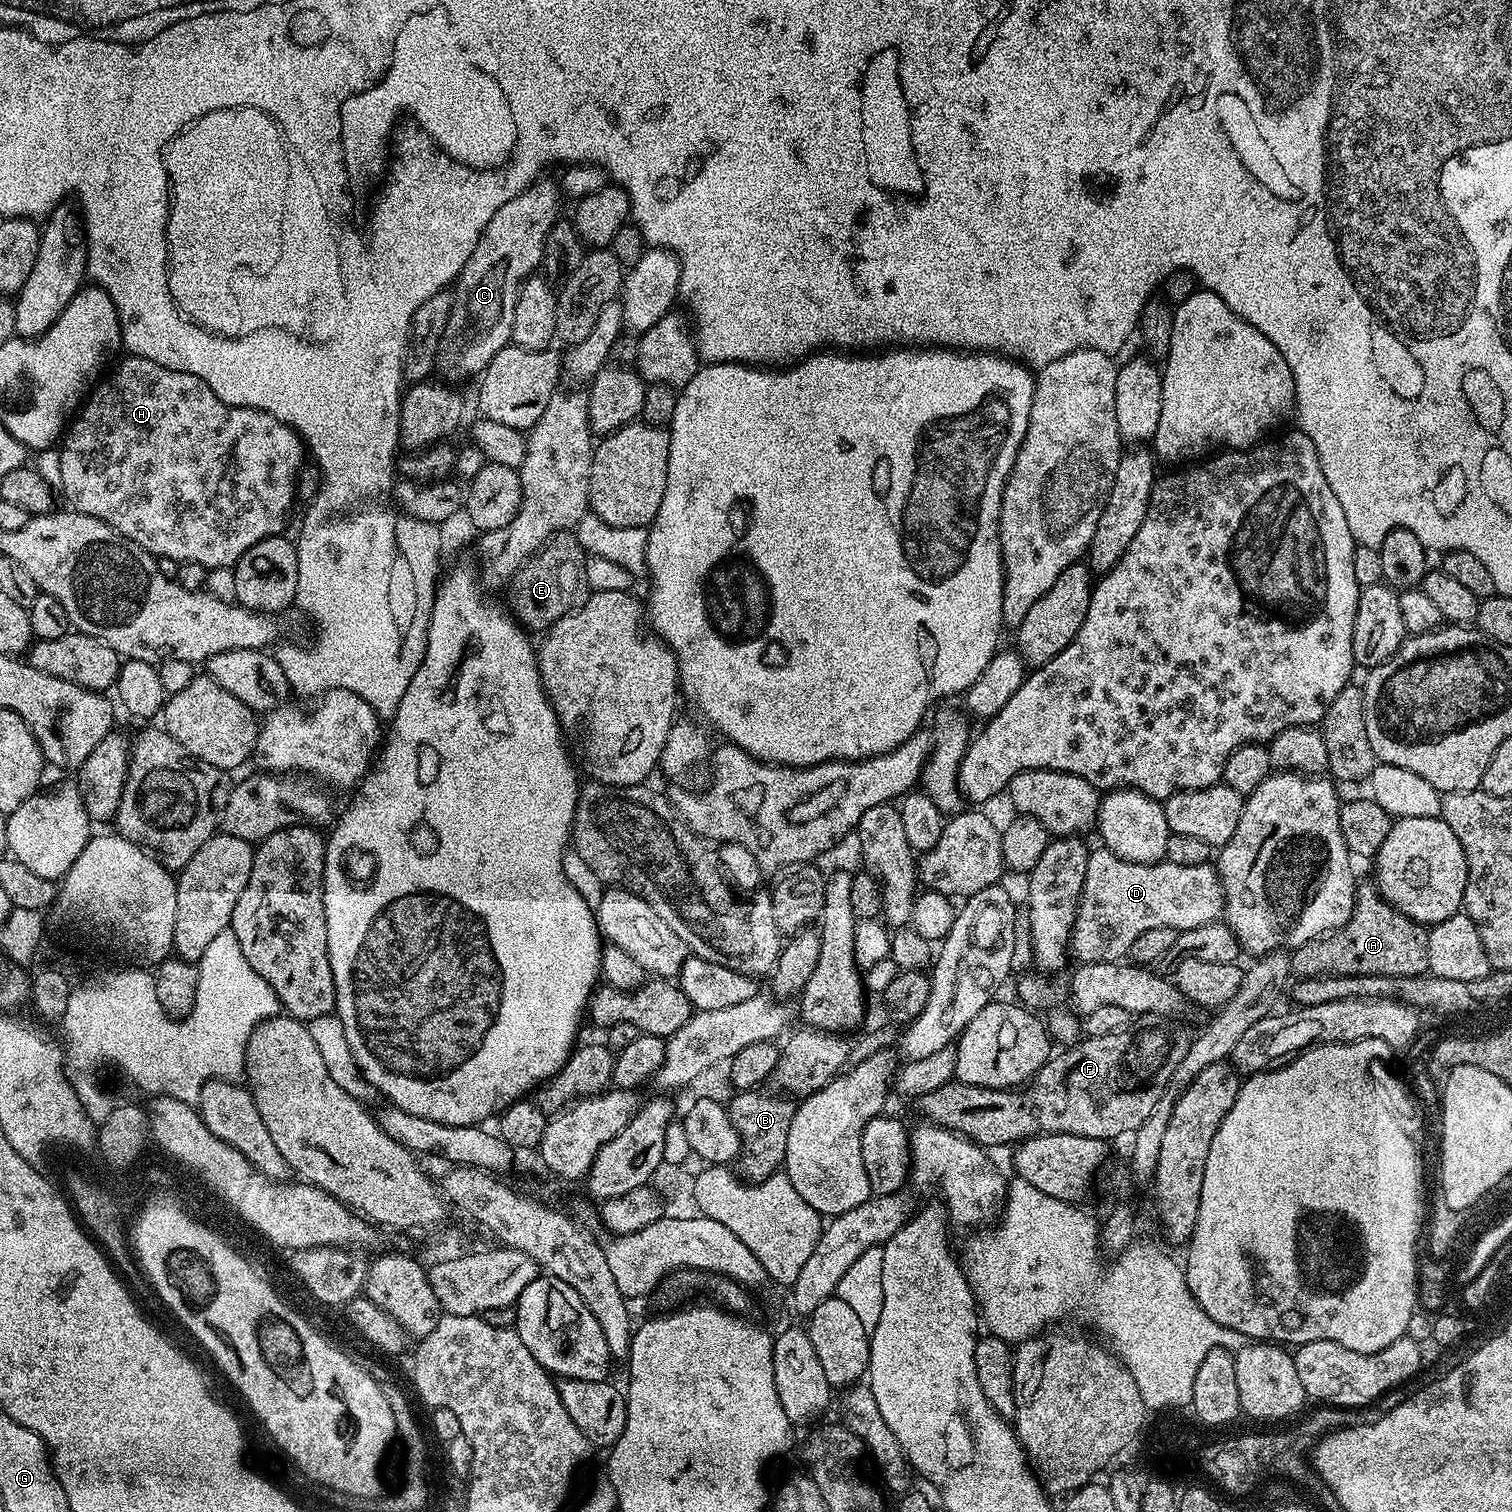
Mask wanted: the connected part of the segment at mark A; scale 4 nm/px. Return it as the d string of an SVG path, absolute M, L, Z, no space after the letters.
M1361 883L1356 890L1352 917L1341 928L1308 940L1291 953L1291 975L1310 976L1422 976L1428 972L1430 942L1428 928L1406 918L1393 904L1387 904L1375 883Z

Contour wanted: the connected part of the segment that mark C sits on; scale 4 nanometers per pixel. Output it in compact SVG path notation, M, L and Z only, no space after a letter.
M536 179L522 194L510 198L506 206L501 206L490 218L482 238L474 254L470 254L470 262L462 266L460 275L454 284L454 299L452 310L446 320L442 351L438 356L438 368L445 372L447 379L452 382L464 380L467 376L479 377L484 367L498 354L498 350L509 347L514 326L514 306L518 302L518 294L525 280L541 267L544 259L544 239L550 234L550 226L558 219L556 211L560 208L562 193L555 179Z

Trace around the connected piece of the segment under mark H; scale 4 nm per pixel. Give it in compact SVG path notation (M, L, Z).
M131 354L125 357L108 377L105 375L88 393L63 433L62 443L58 448L61 454L61 482L58 488L60 492L64 491L64 496L68 499L67 507L71 511L106 522L115 532L130 538L130 542L142 546L154 557L172 558L179 565L198 562L207 569L233 567L242 558L242 554L250 550L250 546L271 536L281 535L285 531L288 511L296 500L296 476L306 463L306 445L300 435L290 425L284 424L268 412L257 408L230 406L222 402L222 398L218 398L218 394L214 394L214 390L210 390L210 386L202 382L202 378L194 378L194 374L166 370L166 366L150 362L150 358Z

